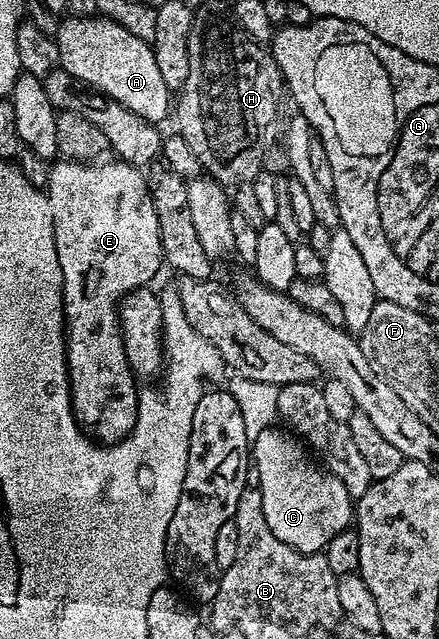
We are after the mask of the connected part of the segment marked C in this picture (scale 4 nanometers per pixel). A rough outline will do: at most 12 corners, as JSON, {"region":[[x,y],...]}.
{"region":[[285,427],[260,430],[252,467],[268,530],[322,552],[356,504]]}

